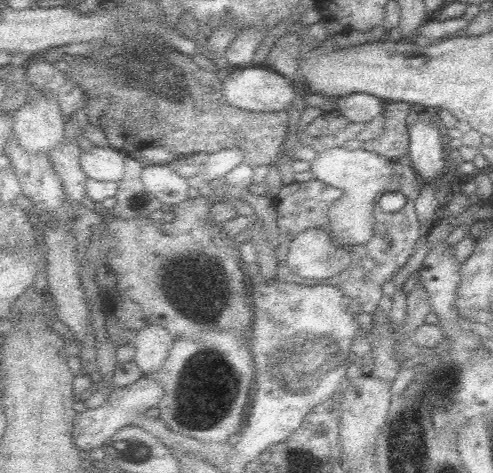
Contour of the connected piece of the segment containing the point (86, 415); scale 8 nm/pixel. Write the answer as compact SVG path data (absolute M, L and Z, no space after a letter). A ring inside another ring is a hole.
M142 376L138 381L126 386L112 386L108 391L105 402L93 409L77 412L73 420L74 445L80 451L90 451L93 448L103 447L115 436L120 428L132 425L132 422L144 414L149 408L156 407L163 393L163 386L150 376Z

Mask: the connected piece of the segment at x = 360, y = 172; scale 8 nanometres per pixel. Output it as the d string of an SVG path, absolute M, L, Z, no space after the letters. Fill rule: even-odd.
M353 145L345 148L330 148L320 152L310 162L310 172L313 179L320 180L328 186L340 188L342 195L329 208L326 218L329 220L330 233L340 245L364 244L372 238L375 231L376 217L374 212L377 196L385 192L388 184L392 182L392 167L390 162L381 158L376 152L368 150L354 150Z

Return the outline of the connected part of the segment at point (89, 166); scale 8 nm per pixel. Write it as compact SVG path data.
M96 146L80 154L80 164L86 176L92 180L118 182L122 180L126 166L122 155L123 150L112 146Z

